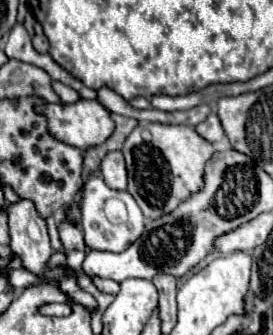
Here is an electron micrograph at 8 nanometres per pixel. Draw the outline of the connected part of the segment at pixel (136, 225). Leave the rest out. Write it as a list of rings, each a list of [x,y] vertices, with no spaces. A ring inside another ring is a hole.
[[[90,173],[86,183],[84,183],[84,189],[82,189],[82,203],[80,203],[80,209],[82,209],[82,229],[84,229],[84,239],[86,239],[86,245],[94,251],[124,251],[128,245],[132,245],[144,231],[144,215],[138,207],[138,203],[132,199],[132,195],[128,195],[128,191],[114,191],[110,189],[104,179],[98,175],[98,173]],[[108,197],[120,197],[128,209],[128,221],[126,223],[120,223],[120,225],[114,225],[106,219],[104,215],[104,203]]]

